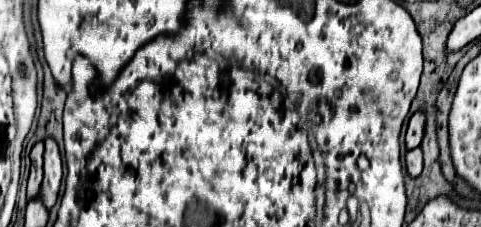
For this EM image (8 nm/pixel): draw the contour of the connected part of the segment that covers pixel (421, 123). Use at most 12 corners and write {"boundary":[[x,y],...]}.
{"boundary":[[414,112],[408,122],[406,148],[420,146],[426,114]]}

